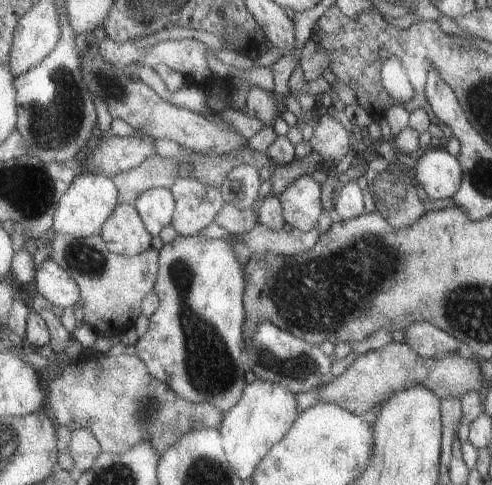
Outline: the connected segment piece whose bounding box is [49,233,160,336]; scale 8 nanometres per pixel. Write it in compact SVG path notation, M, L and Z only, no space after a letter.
M54 234L51 257L69 271L80 285L83 322L98 335L117 335L133 326L142 315L142 303L154 291L160 268L160 250L153 247L140 255L128 257L115 254L99 235L75 238L69 234Z

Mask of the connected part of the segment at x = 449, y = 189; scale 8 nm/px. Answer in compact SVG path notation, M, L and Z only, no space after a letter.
M431 148L415 164L418 182L433 200L454 198L464 179L464 168L457 156L446 149Z

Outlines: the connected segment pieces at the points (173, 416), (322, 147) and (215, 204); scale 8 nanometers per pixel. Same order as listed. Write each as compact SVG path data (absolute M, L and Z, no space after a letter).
M91 348L84 349L82 355L71 360L69 366L59 369L58 375L47 382L48 403L47 411L58 426L73 430L90 430L100 441L103 453L123 453L137 447L141 442L151 442L157 452L165 455L169 448L173 448L181 436L191 430L203 428L219 428L225 418L225 412L219 410L209 402L194 403L179 396L166 382L157 380L149 372L145 361L134 353L129 355L107 356L102 352L95 352Z
M323 115L313 124L311 148L317 154L321 154L324 161L335 164L338 160L343 160L351 150L349 138L349 132L337 118Z
M179 178L170 189L176 197L176 212L172 226L180 236L200 234L201 230L207 228L227 204L220 187L209 186L197 178Z

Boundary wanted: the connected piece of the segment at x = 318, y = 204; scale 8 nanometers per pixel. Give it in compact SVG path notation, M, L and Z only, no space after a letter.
M308 175L298 178L285 189L280 198L288 227L302 231L317 227L324 209L322 190L323 184Z

